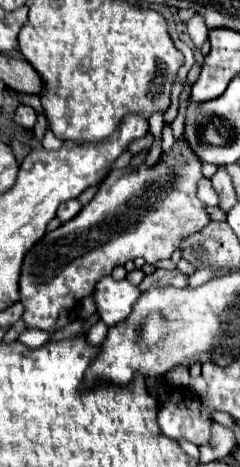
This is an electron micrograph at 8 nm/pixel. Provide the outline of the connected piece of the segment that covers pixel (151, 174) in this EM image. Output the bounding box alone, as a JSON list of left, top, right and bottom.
[19,141,211,333]

